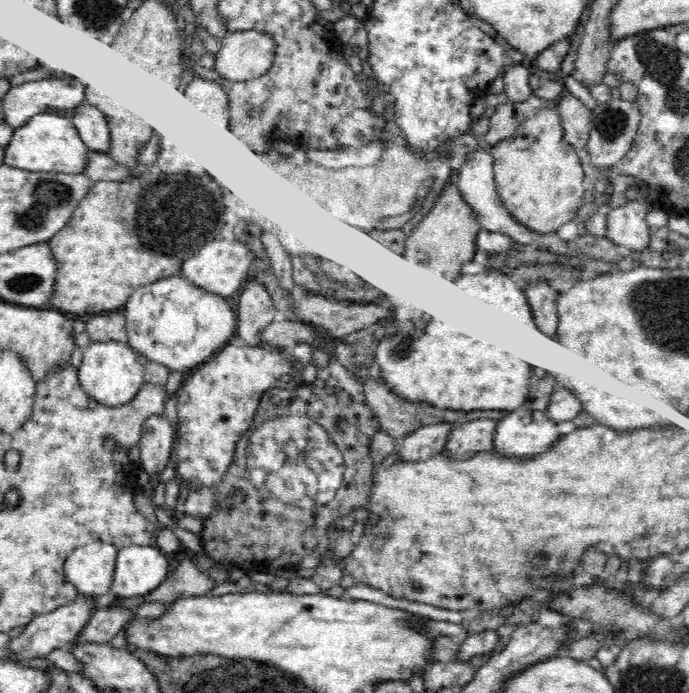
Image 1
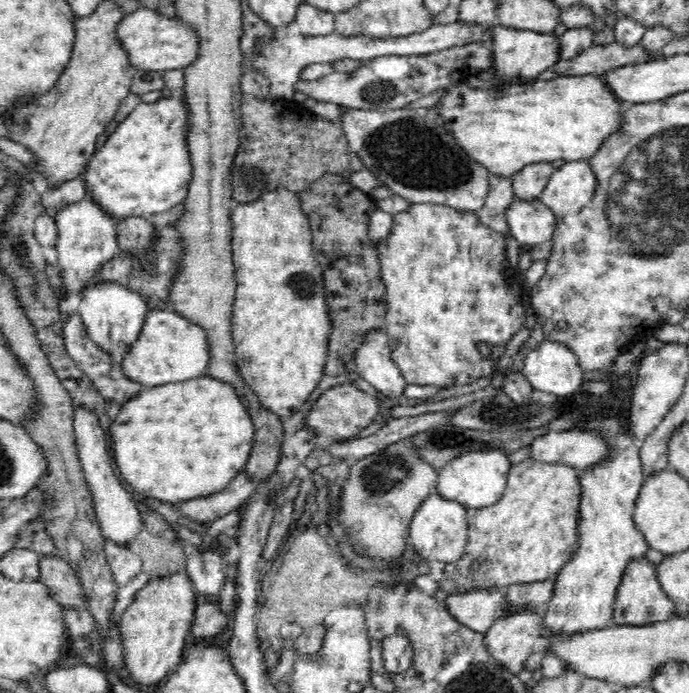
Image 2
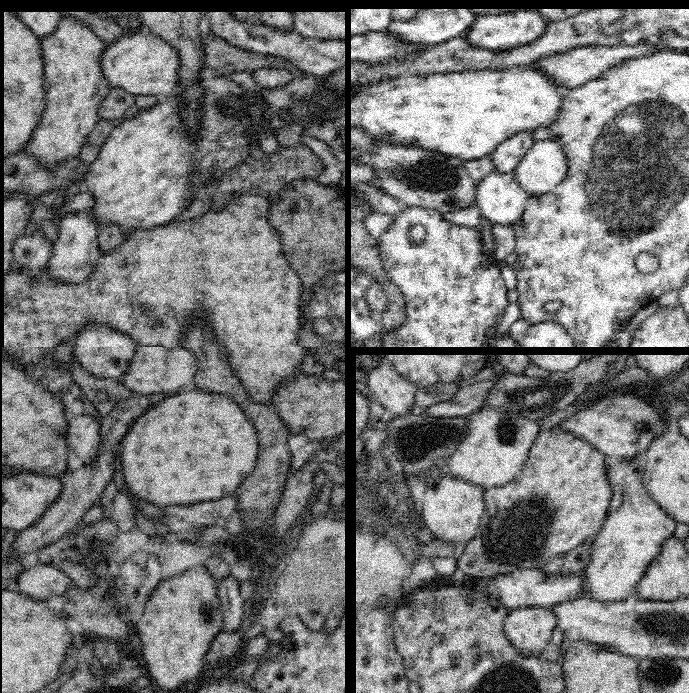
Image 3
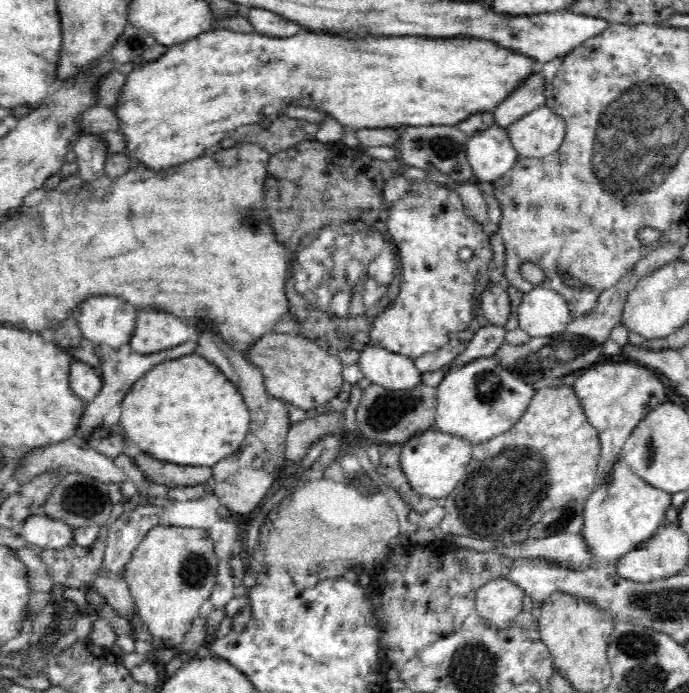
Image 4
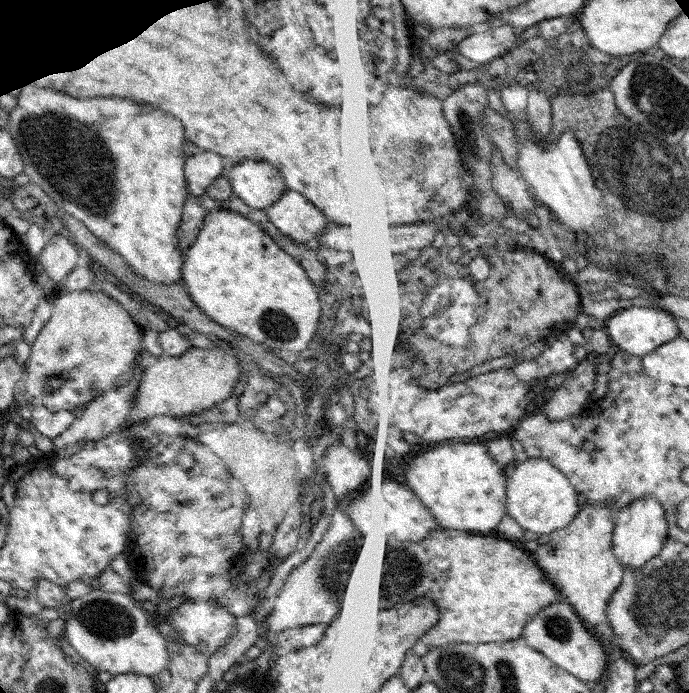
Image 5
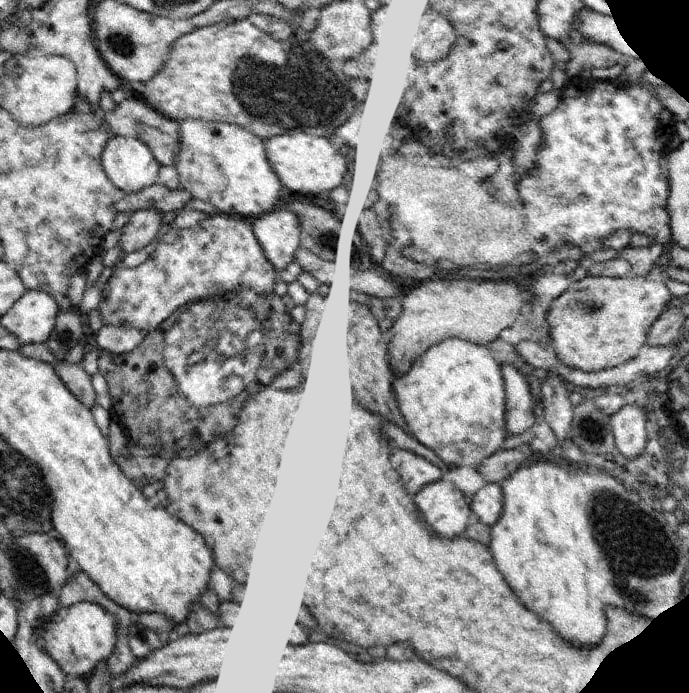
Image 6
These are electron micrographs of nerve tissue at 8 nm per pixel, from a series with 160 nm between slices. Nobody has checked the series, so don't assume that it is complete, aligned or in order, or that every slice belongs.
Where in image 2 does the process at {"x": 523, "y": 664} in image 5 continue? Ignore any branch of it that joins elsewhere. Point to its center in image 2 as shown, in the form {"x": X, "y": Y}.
{"x": 671, "y": 518}

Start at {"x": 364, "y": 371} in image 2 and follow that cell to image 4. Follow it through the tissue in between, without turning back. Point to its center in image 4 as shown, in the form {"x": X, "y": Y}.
{"x": 385, "y": 368}

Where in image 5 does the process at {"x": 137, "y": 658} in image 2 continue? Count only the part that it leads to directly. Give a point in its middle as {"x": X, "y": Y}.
{"x": 87, "y": 348}

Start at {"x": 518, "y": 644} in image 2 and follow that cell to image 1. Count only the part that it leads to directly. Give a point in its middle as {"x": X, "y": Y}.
{"x": 241, "y": 54}

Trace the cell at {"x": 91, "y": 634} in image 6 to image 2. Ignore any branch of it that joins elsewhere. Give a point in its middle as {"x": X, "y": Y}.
{"x": 154, "y": 41}

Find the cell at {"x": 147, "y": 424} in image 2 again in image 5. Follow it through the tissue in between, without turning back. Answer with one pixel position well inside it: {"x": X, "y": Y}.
{"x": 242, "y": 279}

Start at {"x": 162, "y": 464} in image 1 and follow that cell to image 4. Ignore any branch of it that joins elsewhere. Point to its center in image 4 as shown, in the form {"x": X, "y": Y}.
{"x": 495, "y": 303}

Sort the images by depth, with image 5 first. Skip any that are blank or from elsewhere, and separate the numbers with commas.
5, 1, 6, 4, 3, 2

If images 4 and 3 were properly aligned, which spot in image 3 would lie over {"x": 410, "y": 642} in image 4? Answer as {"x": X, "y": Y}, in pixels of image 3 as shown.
{"x": 436, "y": 675}

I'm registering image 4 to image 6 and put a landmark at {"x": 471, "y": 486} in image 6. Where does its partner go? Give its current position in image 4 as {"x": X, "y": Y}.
{"x": 114, "y": 367}

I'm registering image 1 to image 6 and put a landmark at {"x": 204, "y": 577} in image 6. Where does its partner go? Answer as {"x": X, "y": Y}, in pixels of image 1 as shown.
{"x": 453, "y": 621}

